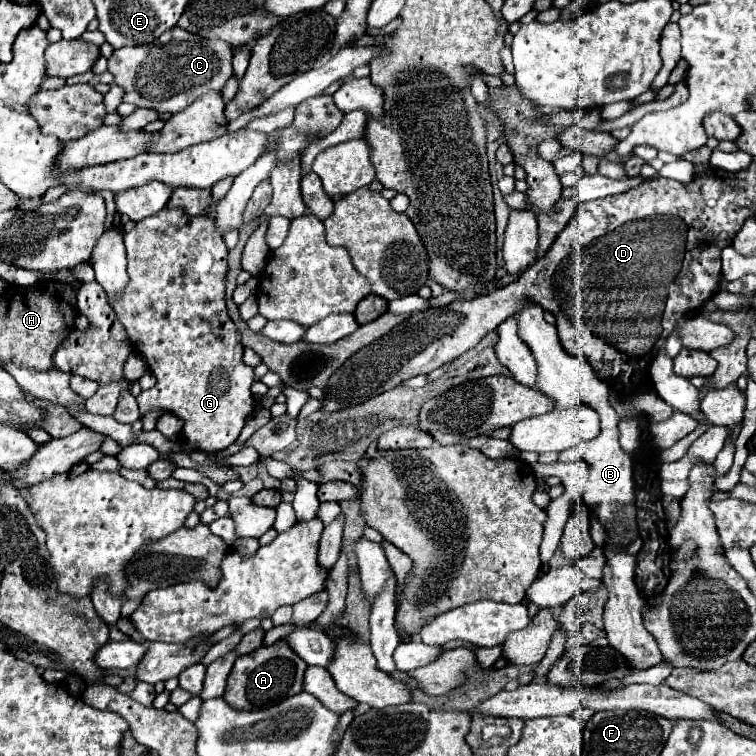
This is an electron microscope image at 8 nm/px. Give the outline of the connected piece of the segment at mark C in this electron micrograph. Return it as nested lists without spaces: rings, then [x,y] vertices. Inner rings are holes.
[[[180,27],[160,35],[154,43],[140,47],[122,47],[108,59],[108,71],[114,75],[116,85],[124,89],[124,101],[136,107],[150,107],[160,113],[178,113],[206,91],[222,91],[224,83],[232,77],[232,47],[224,41],[202,39]]]

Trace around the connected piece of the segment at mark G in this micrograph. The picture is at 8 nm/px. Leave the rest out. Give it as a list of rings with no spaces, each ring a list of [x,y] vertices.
[[[164,207],[162,211],[158,211],[158,215],[146,217],[140,223],[136,223],[136,227],[124,235],[124,245],[126,245],[126,253],[128,253],[128,283],[126,283],[126,291],[122,293],[122,299],[118,299],[118,303],[110,303],[114,313],[118,315],[118,321],[124,325],[128,339],[132,341],[134,349],[138,353],[142,353],[146,357],[148,369],[156,375],[156,385],[148,391],[142,391],[138,395],[138,405],[140,405],[140,413],[146,413],[150,409],[166,409],[170,413],[174,413],[176,417],[180,417],[184,421],[184,429],[182,429],[182,437],[190,443],[194,443],[200,451],[206,453],[216,453],[216,451],[224,451],[228,449],[240,435],[246,419],[252,415],[256,401],[250,393],[250,387],[254,383],[254,369],[246,367],[242,357],[244,357],[244,345],[242,339],[238,339],[238,329],[234,327],[228,311],[226,311],[226,275],[228,275],[228,247],[224,243],[224,237],[218,235],[218,231],[214,231],[214,217],[206,219],[206,215],[196,215],[190,217],[186,215],[186,211],[182,211],[182,207]]]

